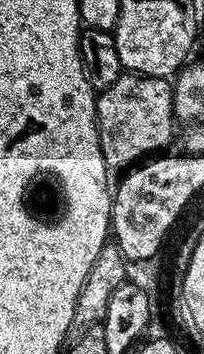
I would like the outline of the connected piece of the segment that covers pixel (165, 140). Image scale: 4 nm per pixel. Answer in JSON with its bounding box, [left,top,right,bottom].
[97,74,175,170]

